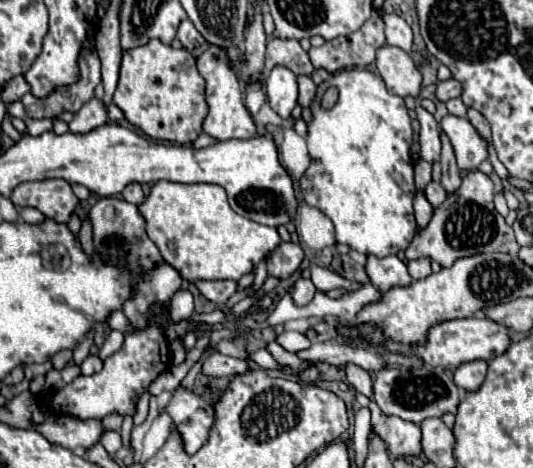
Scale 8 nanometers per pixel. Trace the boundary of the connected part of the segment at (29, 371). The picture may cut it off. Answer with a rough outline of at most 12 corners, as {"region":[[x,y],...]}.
{"region":[[50,358],[42,364],[26,364],[26,378],[46,374],[52,370]]}

